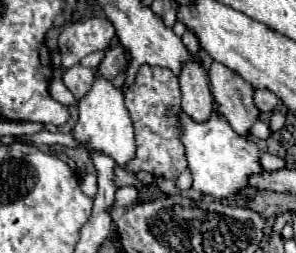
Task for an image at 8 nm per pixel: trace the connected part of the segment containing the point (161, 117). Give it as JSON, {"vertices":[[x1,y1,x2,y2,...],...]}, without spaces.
{"vertices":[[141,65,137,69,133,85,125,91,125,107,131,115,137,143,137,153,131,161,127,161,125,171,129,173,149,171,157,177,175,181,179,173,187,169,185,145,181,141,181,127,179,127,181,91,177,77,169,69,155,69,151,65]]}

